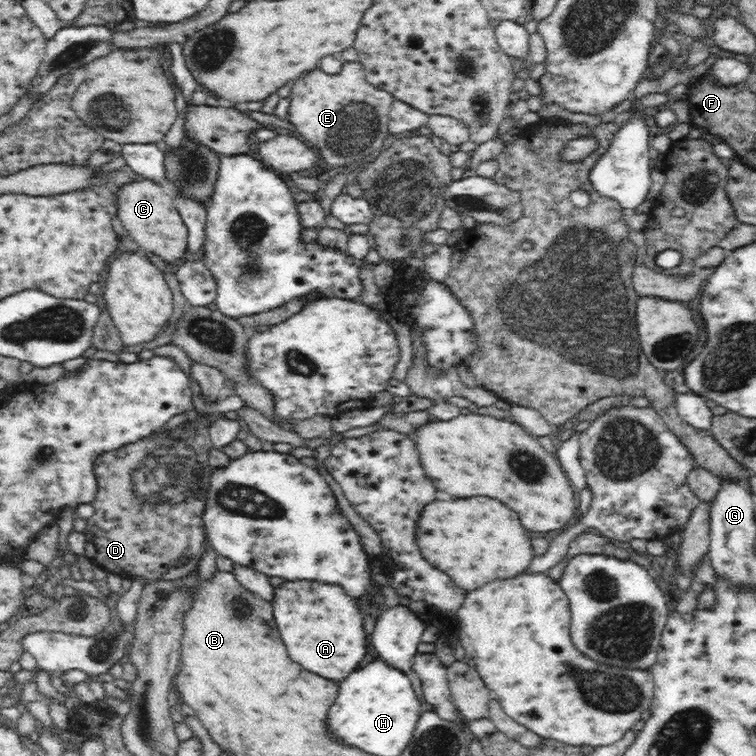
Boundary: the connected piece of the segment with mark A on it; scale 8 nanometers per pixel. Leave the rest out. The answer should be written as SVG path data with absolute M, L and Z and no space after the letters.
M284 581L274 588L274 598L271 601L280 636L288 648L290 658L302 664L306 670L337 682L344 680L348 674L354 672L366 656L366 632L362 626L365 626L367 621L362 620L362 612L356 600L350 600L351 596L346 596L346 594L347 592L340 586L318 581Z

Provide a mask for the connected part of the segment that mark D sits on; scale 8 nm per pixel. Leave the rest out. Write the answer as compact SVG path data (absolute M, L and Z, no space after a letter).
M195 412L190 414L185 423L178 427L170 429L168 432L160 432L152 434L151 437L139 438L138 441L131 444L121 446L114 451L100 453L98 460L94 462L94 477L97 491L95 497L91 500L91 505L94 508L93 517L86 520L87 527L83 531L86 537L85 556L88 557L95 565L106 572L118 574L121 577L144 578L146 582L160 581L162 576L169 570L179 568L182 560L190 560L198 557L203 552L204 540L206 540L204 526L202 524L189 524L187 520L190 518L202 518L202 510L204 510L204 494L207 494L209 487L209 478L212 474L213 467L208 464L208 454L214 447L209 438L210 417L212 413Z

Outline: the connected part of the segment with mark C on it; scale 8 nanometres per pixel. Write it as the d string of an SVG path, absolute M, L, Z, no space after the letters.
M140 177L140 180L132 180L122 189L113 190L113 192L115 216L144 250L158 254L166 262L172 262L184 256L187 246L187 226L182 222L175 207L175 199L165 184Z

